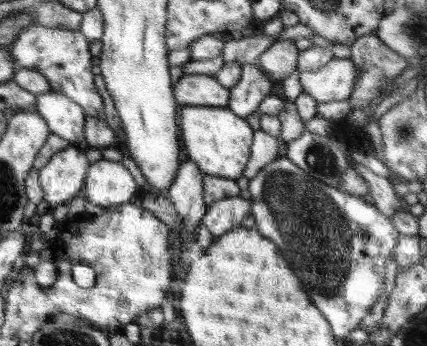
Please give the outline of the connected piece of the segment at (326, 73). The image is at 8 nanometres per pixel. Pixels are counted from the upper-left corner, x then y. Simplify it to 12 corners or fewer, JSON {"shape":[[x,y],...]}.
{"shape":[[351,58],[301,71],[302,92],[317,102],[345,100],[355,87]]}

